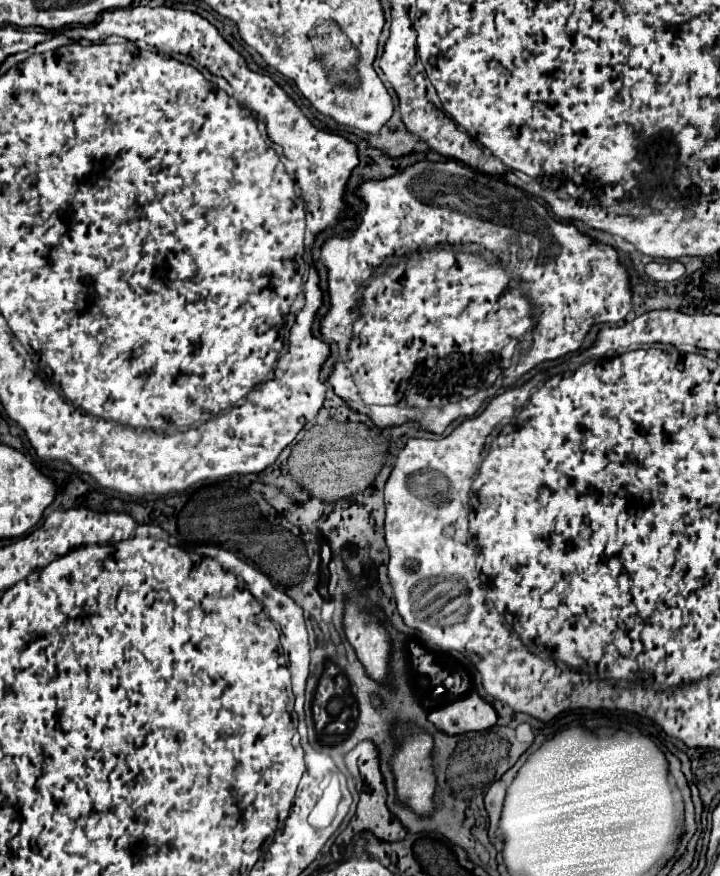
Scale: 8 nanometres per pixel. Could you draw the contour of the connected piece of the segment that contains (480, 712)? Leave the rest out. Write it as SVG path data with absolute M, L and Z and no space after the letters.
M476 692L468 694L462 700L448 704L446 708L432 712L428 718L430 718L430 722L434 722L434 726L438 730L442 730L450 736L488 730L498 722L498 714L496 714L494 706L486 700L482 700Z

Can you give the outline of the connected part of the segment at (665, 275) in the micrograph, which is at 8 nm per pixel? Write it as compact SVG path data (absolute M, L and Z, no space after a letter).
M650 262L646 266L646 274L658 282L672 282L684 274L682 262Z

